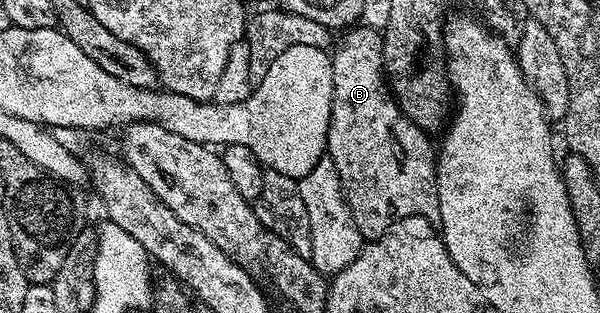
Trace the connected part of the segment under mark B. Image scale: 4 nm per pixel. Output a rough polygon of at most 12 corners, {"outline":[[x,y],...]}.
{"outline":[[382,34],[333,58],[327,155],[366,242],[440,222],[435,145],[396,103]]}

